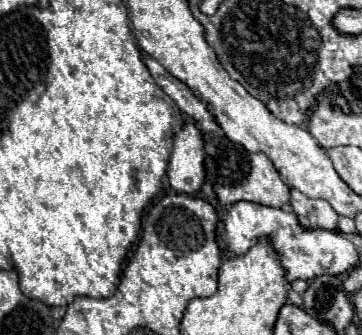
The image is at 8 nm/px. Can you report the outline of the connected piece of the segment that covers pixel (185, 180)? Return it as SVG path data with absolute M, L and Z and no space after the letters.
M186 123L174 137L168 163L168 179L178 193L198 193L204 183L204 135L194 123Z

